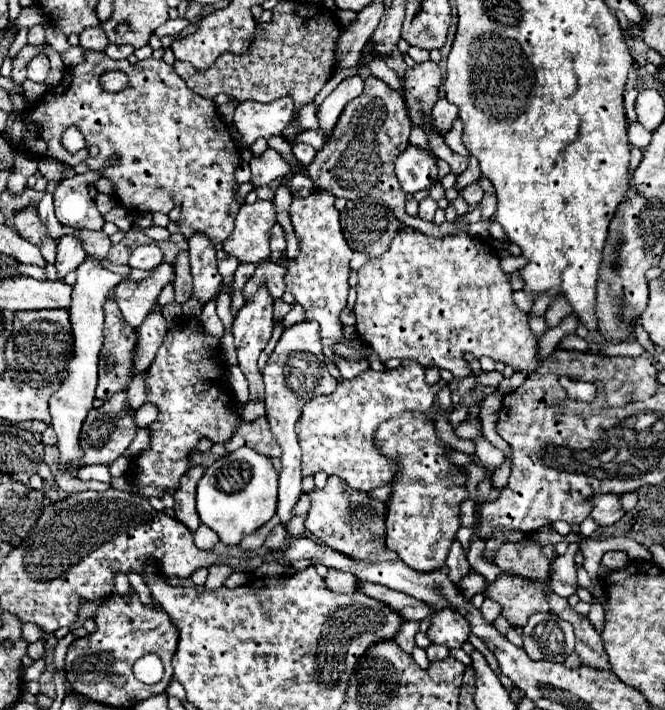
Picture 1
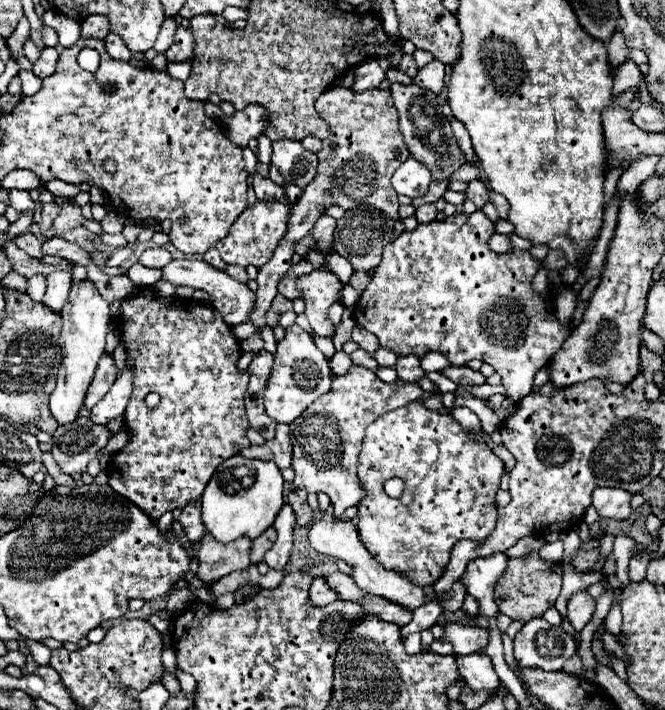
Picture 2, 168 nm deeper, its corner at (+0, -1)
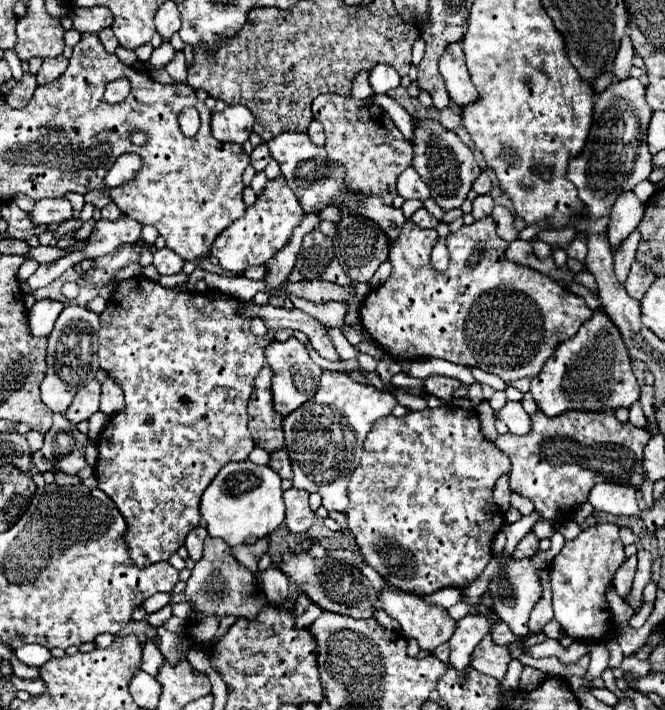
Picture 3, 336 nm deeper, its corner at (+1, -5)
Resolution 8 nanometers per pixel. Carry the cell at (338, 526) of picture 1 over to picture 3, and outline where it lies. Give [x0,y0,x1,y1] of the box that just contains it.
[381,589,455,653]

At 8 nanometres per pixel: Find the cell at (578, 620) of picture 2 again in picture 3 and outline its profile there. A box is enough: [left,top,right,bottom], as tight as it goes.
[551,523,625,641]

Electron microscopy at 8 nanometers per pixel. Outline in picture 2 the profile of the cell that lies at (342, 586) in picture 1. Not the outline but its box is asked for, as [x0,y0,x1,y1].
[310,577,338,605]

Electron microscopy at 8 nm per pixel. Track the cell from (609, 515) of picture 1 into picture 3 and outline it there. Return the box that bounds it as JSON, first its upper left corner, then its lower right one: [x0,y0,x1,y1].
[589,483,639,515]

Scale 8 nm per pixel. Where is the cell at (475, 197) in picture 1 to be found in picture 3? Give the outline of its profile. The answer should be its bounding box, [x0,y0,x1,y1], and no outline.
[473,195,493,221]

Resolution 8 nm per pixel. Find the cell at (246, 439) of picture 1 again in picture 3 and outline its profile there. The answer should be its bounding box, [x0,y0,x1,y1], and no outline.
[269,449,293,479]

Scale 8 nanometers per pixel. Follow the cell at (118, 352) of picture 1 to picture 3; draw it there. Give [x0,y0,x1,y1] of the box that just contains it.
[65,379,101,425]

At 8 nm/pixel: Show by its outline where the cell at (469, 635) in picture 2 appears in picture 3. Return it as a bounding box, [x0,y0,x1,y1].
[473,637,511,681]

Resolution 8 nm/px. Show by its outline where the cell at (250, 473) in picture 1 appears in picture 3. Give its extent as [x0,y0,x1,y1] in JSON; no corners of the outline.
[201,461,285,547]

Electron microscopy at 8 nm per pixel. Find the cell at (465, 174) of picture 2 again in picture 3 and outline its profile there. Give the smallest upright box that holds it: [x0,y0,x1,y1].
[473,171,493,195]

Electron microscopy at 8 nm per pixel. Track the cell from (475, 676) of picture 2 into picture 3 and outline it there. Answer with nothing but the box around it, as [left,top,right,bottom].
[449,615,491,671]

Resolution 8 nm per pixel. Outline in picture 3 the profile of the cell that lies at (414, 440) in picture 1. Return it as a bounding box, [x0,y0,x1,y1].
[345,403,511,595]

